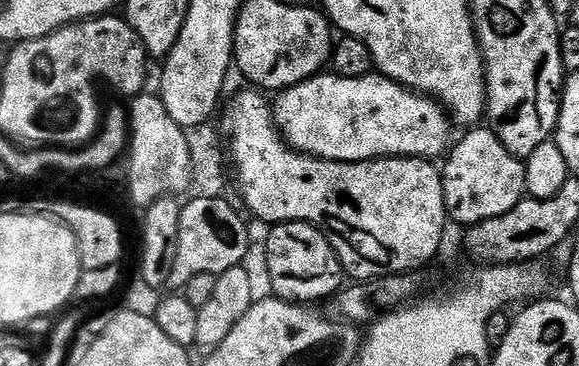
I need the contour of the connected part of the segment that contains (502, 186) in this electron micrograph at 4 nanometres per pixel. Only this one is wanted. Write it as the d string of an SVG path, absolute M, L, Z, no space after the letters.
M471 128L459 143L450 147L447 163L442 163L443 195L447 216L452 223L460 222L463 228L476 226L478 222L505 216L517 203L523 201L527 189L526 165L512 156L497 140L490 128Z

